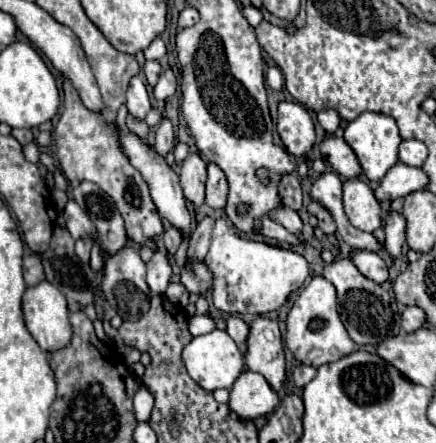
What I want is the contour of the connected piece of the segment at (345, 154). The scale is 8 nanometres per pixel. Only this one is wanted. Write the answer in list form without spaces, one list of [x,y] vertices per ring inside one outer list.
[[[328,137],[320,143],[320,155],[324,161],[332,165],[332,169],[338,175],[344,175],[346,179],[358,177],[362,173],[362,167],[350,149],[350,145],[342,137]]]

